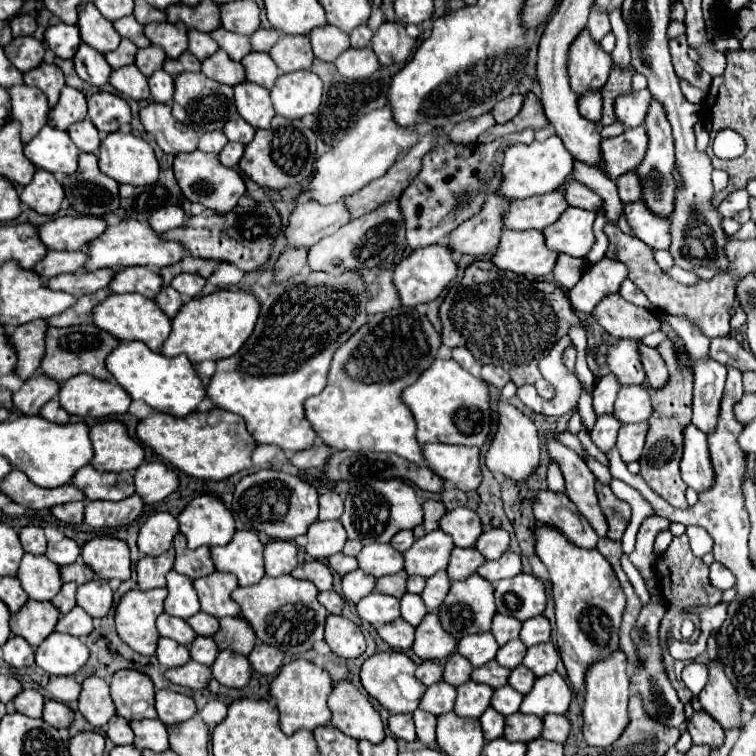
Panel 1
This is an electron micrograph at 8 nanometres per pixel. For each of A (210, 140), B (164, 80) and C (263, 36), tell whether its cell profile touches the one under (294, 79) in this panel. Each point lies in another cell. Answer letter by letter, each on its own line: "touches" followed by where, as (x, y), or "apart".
A: apart
B: apart
C: apart

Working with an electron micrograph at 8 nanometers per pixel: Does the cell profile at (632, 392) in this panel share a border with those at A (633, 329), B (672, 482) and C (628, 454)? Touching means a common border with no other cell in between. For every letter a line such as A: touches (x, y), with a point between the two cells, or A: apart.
A: apart
B: touches (651, 407)
C: touches (634, 422)

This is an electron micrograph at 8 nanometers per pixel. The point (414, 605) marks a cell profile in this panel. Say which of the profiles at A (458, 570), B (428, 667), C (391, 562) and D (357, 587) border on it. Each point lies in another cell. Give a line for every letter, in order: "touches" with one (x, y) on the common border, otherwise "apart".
A: apart
B: apart
C: apart
D: apart

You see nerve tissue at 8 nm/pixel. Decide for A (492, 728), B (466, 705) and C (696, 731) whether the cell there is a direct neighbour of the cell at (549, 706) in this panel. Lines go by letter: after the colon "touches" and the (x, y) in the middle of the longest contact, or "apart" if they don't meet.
A: apart
B: apart
C: apart

